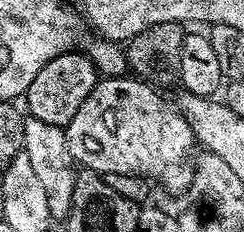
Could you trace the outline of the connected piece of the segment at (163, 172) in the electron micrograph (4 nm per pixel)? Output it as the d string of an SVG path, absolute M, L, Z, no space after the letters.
M129 75L99 79L98 85L84 98L84 106L76 110L76 118L65 127L68 150L82 168L90 168L103 177L108 174L128 174L140 176L147 181L155 180L167 188L167 193L185 192L194 177L196 163L196 141L194 131L188 121L182 117L173 103L161 96L157 87L144 80Z

